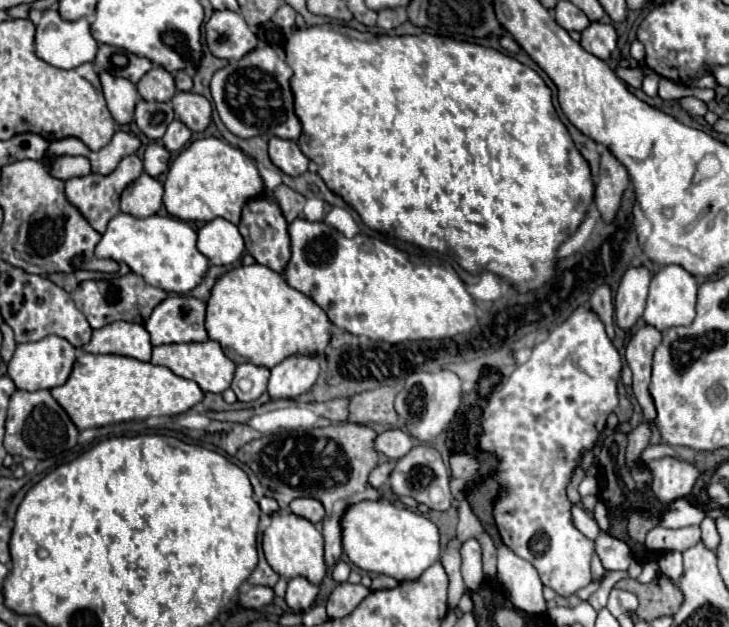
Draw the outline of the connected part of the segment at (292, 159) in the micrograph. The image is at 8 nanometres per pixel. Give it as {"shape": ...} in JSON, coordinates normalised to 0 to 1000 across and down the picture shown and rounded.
{"shape":[[[370,219],[368,225],[368,244],[379,266],[384,266],[392,279],[414,279],[422,273],[422,250],[412,241],[406,225]]]}

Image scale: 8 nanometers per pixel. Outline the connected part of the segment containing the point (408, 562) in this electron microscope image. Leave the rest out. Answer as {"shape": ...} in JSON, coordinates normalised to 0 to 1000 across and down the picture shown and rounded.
{"shape":[[[491,799],[469,828],[472,879],[477,892],[505,911],[540,920],[543,927],[573,927],[576,917],[604,895],[601,841],[579,818],[529,799]]]}

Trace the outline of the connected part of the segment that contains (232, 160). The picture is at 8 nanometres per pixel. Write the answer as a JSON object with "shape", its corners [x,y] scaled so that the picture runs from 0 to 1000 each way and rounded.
{"shape":[[[283,219],[266,225],[236,257],[225,289],[225,327],[236,346],[250,352],[283,356],[305,346],[326,359],[335,327],[359,314],[365,305],[362,298],[362,285],[340,247],[305,222]]]}

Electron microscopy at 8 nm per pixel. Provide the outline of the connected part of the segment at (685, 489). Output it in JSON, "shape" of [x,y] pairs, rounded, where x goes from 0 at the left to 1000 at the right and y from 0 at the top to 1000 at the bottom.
{"shape":[[[922,729],[894,735],[889,738],[889,745],[894,745],[894,758],[897,758],[894,783],[900,796],[911,805],[919,805],[933,793],[944,793],[960,758],[952,742]]]}

